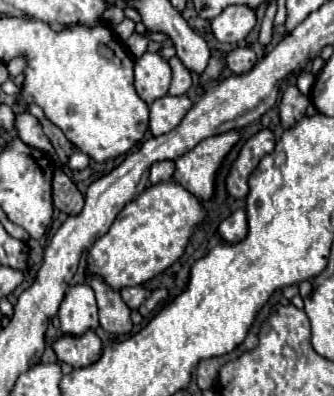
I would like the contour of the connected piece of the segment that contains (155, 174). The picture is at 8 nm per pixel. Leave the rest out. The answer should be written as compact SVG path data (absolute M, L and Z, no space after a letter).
M163 160L163 162L155 162L149 170L149 182L151 184L157 184L157 182L165 182L165 180L171 180L173 178L173 170L175 170L175 164L171 160Z

